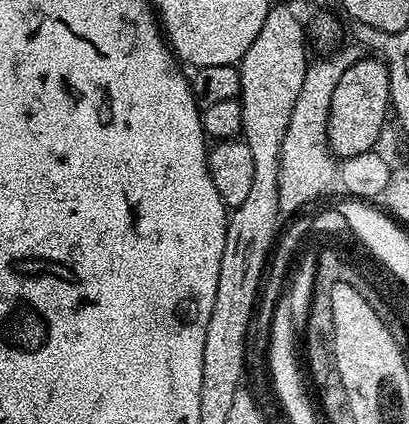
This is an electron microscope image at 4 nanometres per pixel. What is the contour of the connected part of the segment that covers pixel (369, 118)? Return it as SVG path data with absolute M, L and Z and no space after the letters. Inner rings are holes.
M368 54L358 58L338 78L338 86L334 88L334 98L330 98L330 114L328 115L328 145L332 147L332 155L345 160L354 154L366 154L377 147L380 135L384 132L384 123L390 120L390 74L388 65L383 59Z

